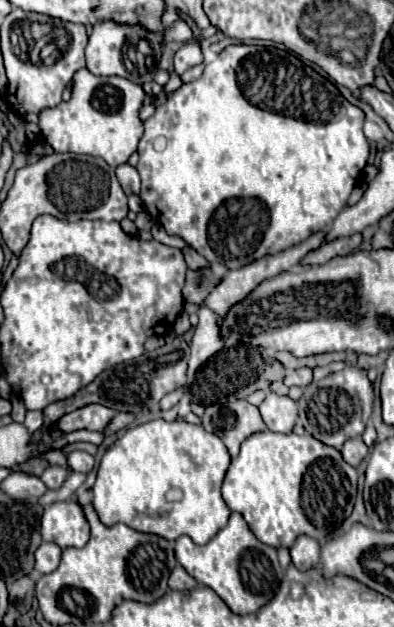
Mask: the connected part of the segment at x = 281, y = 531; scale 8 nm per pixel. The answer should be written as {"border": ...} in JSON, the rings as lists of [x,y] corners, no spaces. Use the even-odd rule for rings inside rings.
{"border":[[[262,431],[258,435],[250,435],[250,439],[242,443],[240,455],[232,459],[222,485],[222,497],[232,511],[240,513],[246,519],[246,523],[262,543],[272,547],[290,547],[298,535],[308,535],[320,541],[334,533],[352,513],[356,501],[356,483],[356,469],[342,459],[342,453],[338,449],[324,445],[308,433],[282,435],[274,431]]]}

